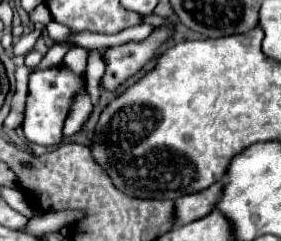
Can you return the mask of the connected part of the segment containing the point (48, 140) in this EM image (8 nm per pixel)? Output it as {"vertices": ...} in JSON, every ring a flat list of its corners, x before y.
{"vertices":[[66,66,48,68,42,72,34,72,30,76,28,96,26,96,26,106,24,106,24,122,22,122,24,136,30,142,42,144,42,146,58,146,62,142,64,118,68,114,74,94,80,90,80,82,82,78,74,76]]}

